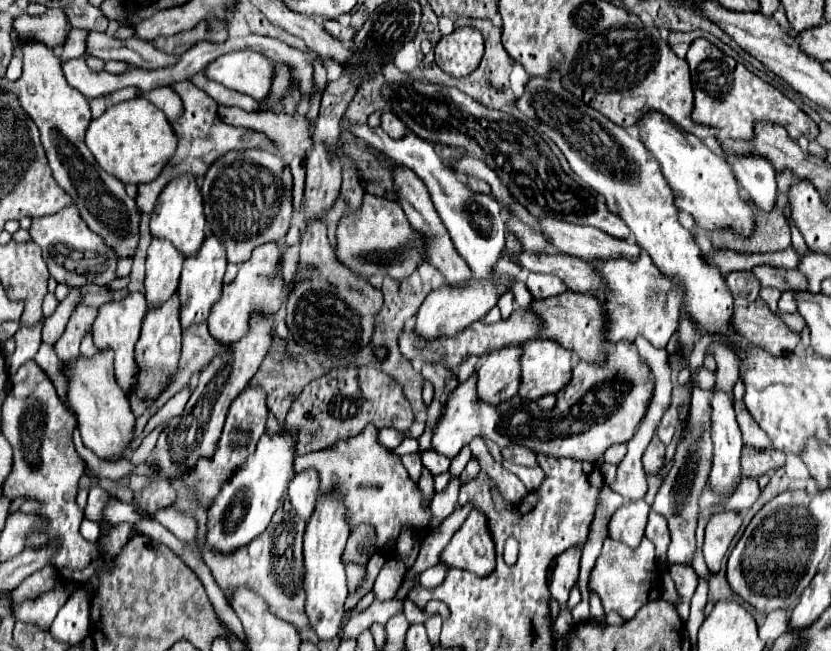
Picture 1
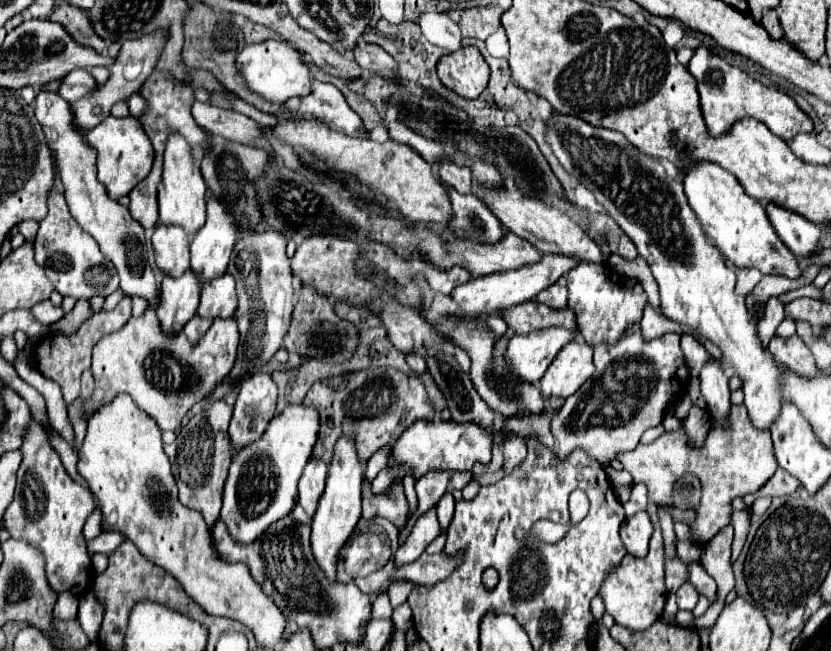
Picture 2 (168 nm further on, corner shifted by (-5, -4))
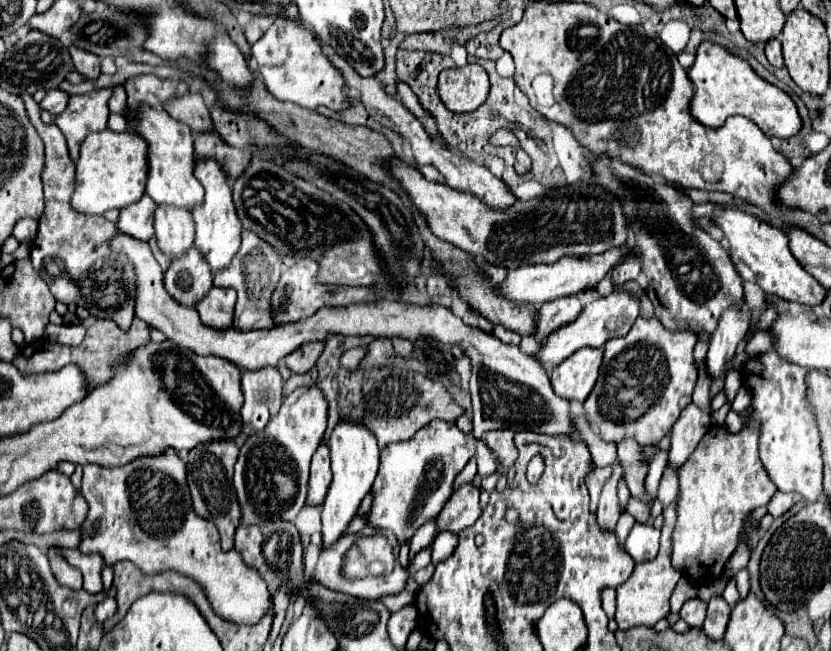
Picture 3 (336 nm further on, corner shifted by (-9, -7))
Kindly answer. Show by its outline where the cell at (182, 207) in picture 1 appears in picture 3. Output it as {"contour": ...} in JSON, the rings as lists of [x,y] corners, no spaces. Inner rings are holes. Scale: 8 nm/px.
{"contour":[[[141,107],[137,109],[137,117],[133,117],[133,111],[127,109],[127,119],[135,121],[137,133],[143,135],[149,143],[149,179],[147,179],[147,191],[149,197],[157,205],[173,205],[179,209],[193,211],[193,207],[201,205],[205,191],[203,185],[195,177],[195,153],[193,153],[193,137],[191,129],[169,117],[163,107]]]}

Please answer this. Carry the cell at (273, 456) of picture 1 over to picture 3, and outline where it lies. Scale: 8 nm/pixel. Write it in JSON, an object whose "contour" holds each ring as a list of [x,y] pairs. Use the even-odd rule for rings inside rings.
{"contour":[[[297,387],[285,397],[279,413],[269,425],[243,443],[235,463],[233,485],[241,507],[243,525],[265,527],[277,519],[293,521],[305,505],[309,463],[323,441],[327,427],[327,401],[323,393],[313,387]]]}

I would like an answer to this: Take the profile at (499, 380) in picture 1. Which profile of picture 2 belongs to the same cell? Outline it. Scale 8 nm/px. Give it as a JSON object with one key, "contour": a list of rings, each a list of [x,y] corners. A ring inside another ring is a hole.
{"contour":[[[553,326],[547,330],[529,332],[525,336],[513,336],[505,360],[517,370],[517,376],[527,382],[539,382],[559,350],[577,338],[579,330]]]}

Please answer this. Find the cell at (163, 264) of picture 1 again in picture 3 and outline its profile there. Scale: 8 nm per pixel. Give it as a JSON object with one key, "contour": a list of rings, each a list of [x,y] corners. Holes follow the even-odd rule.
{"contour":[[[159,205],[155,213],[155,237],[159,249],[173,261],[193,247],[195,221],[185,209]]]}

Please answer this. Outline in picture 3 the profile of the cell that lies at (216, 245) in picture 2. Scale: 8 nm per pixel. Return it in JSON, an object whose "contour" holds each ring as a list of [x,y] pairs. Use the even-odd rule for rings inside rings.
{"contour":[[[205,159],[199,161],[195,165],[195,177],[201,181],[201,185],[205,187],[205,201],[203,205],[193,209],[193,219],[197,225],[197,233],[195,233],[195,247],[199,249],[199,253],[203,255],[203,259],[209,263],[211,271],[215,273],[217,269],[225,269],[229,265],[229,261],[235,257],[239,245],[241,245],[241,231],[243,225],[237,217],[233,199],[231,199],[231,187],[225,181],[225,173],[221,171],[219,163],[213,159]]]}

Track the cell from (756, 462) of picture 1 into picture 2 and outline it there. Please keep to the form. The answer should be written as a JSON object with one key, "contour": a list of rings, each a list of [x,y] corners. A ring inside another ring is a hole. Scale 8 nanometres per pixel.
{"contour":[[[777,470],[773,474],[773,478],[757,492],[757,494],[747,494],[743,500],[747,506],[751,506],[757,498],[761,496],[769,496],[769,498],[779,498],[779,496],[789,496],[799,488],[799,482],[795,478],[789,478],[789,474],[785,474],[785,470]]]}

